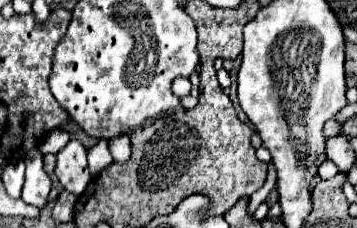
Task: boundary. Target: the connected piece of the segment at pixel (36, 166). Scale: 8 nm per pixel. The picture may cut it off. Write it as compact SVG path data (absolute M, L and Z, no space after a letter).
M39 149L31 151L31 155L25 155L25 183L23 183L23 195L21 199L27 205L33 205L37 209L45 207L49 201L49 191L51 191L51 179L43 169L43 155Z

